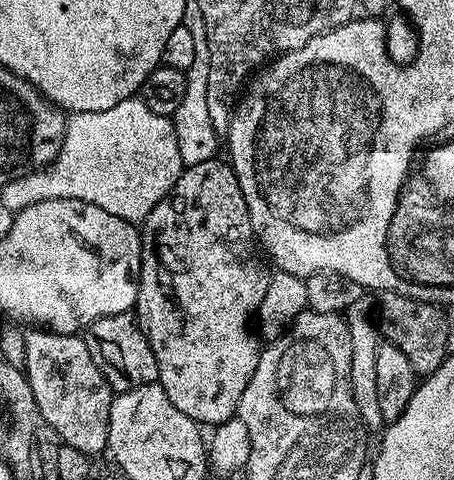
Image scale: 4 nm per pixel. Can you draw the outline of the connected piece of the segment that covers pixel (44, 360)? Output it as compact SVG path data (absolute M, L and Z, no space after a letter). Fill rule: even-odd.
M32 326L24 333L25 360L22 371L28 377L34 402L42 410L42 418L50 422L61 444L74 446L82 454L96 458L107 449L110 434L110 406L114 395L102 370L94 366L83 335L71 332L50 332Z

